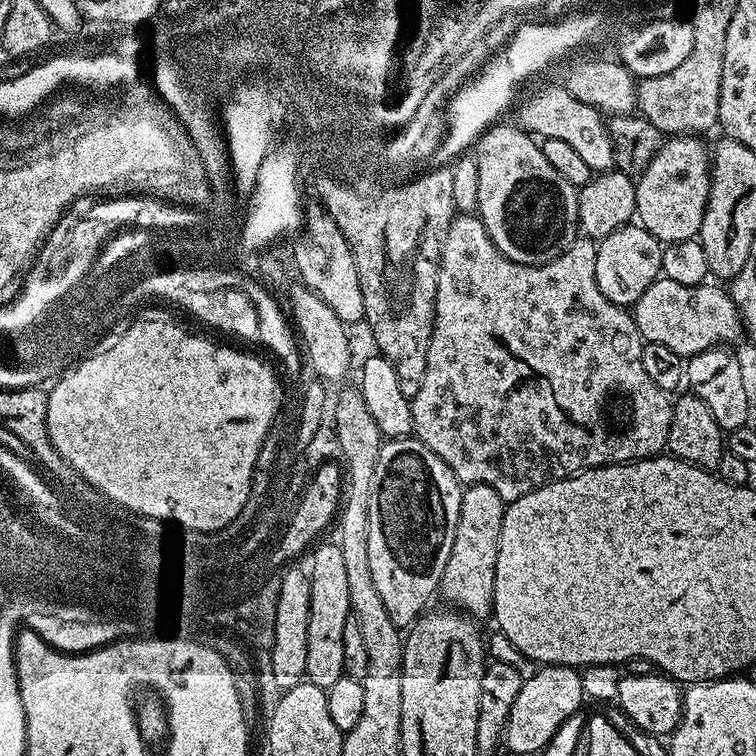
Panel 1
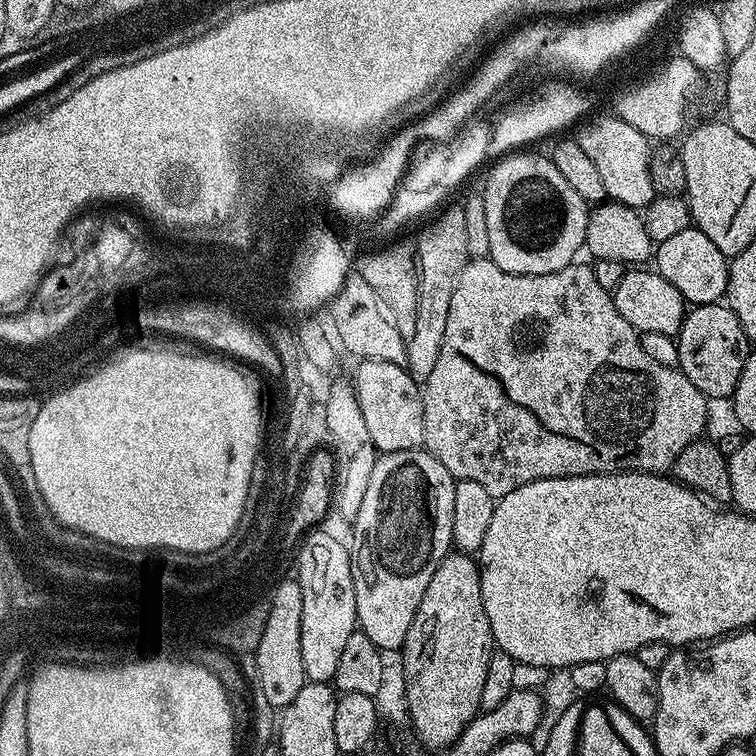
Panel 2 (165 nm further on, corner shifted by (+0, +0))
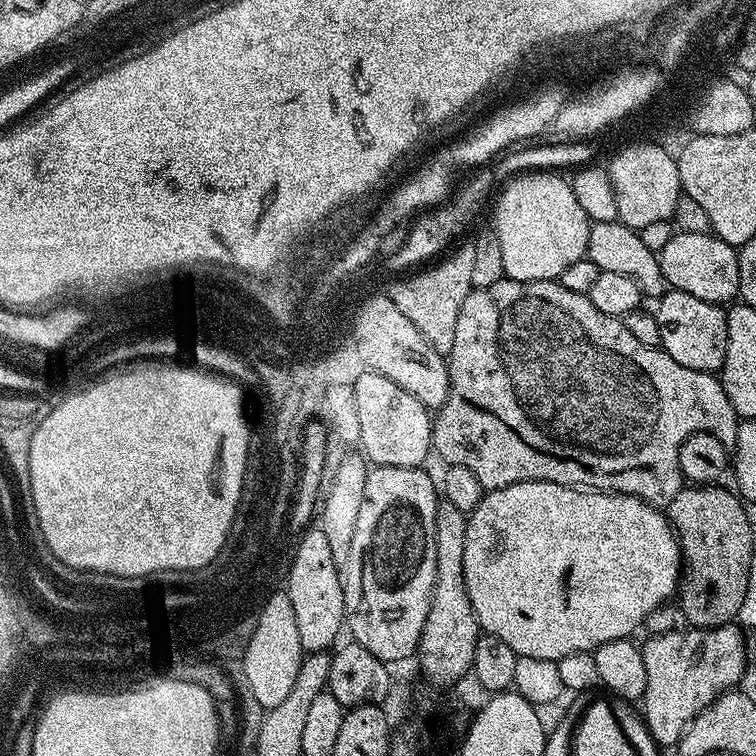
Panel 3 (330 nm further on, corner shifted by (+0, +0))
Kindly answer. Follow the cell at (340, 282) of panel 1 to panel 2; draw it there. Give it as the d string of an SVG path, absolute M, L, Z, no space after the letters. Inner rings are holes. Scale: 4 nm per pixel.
M358 274L349 275L341 289L338 290L337 296L332 298L331 310L331 327L338 331L345 353L349 357L352 355L360 360L377 360L406 365L406 346L402 342L402 334L398 334L398 330L392 324L392 317L388 315L374 286L370 286L366 278Z

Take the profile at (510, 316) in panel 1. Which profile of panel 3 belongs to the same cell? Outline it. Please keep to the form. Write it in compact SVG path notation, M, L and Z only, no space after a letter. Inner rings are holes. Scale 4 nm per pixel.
M505 278L494 282L494 286L473 288L462 302L462 310L458 310L458 323L454 325L454 346L448 352L446 359L448 361L448 397L444 405L435 413L432 421L432 452L435 455L440 455L445 460L443 462L445 465L466 466L466 470L470 470L474 474L474 478L478 478L478 482L482 482L482 486L486 490L514 486L518 482L545 480L546 482L554 482L555 484L569 484L572 488L582 488L598 492L621 492L627 496L636 496L639 500L644 500L648 504L653 504L657 510L664 510L667 509L668 504L674 498L674 494L678 494L681 490L682 475L679 466L679 450L688 438L696 432L706 432L709 436L720 439L728 450L735 449L736 446L738 417L734 406L730 406L730 398L726 398L726 390L721 386L719 379L713 373L703 372L702 370L690 370L690 366L682 366L682 362L674 362L674 358L670 358L670 354L666 354L661 347L642 346L642 342L638 342L638 338L634 338L634 334L630 334L630 330L626 330L621 317L602 314L602 310L598 310L598 306L594 306L594 302L590 302L590 298L585 293L566 290L566 286L562 286L559 279L509 280Z

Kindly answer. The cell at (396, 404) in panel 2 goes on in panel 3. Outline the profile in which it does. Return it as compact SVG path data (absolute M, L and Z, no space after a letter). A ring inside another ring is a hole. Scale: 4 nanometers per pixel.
M365 370L354 384L354 403L357 406L359 417L359 429L361 438L359 447L364 448L363 455L367 463L382 468L419 468L425 462L424 459L432 452L432 421L433 413L423 404L414 398L414 394L402 390L398 382L390 382L377 372Z

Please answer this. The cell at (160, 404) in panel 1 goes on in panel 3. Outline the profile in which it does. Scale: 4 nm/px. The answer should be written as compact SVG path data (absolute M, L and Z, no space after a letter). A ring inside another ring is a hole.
M144 362L139 366L113 371L101 378L92 392L76 396L63 408L53 407L49 416L38 426L30 442L26 488L32 497L32 511L39 535L46 542L49 553L66 566L84 572L103 572L106 576L130 577L154 576L157 572L193 572L213 561L213 553L224 536L224 527L234 520L240 496L245 490L244 470L250 422L244 417L244 396L236 380L200 366L190 367L183 368L180 362Z

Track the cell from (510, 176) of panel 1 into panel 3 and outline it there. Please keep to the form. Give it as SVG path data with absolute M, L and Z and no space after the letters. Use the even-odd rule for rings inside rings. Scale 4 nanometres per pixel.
M536 170L531 174L520 174L509 179L496 204L494 227L498 242L502 242L504 274L509 280L554 280L570 262L578 262L588 251L588 215L574 199L571 183L560 174L548 170Z

